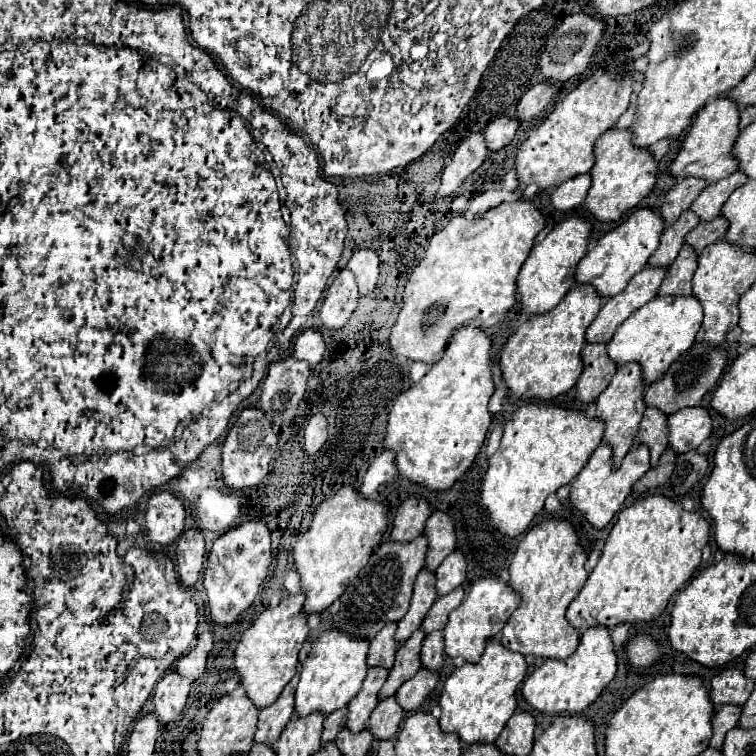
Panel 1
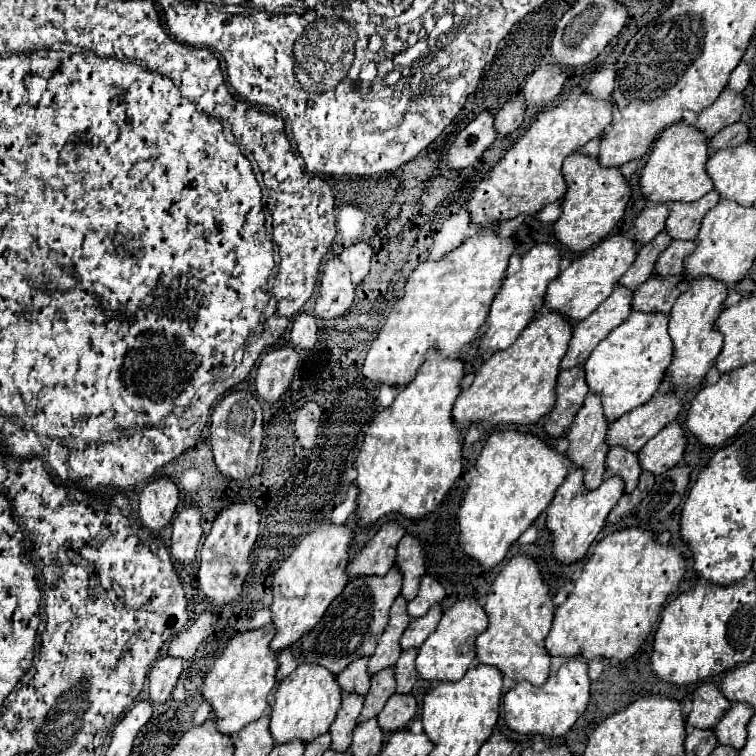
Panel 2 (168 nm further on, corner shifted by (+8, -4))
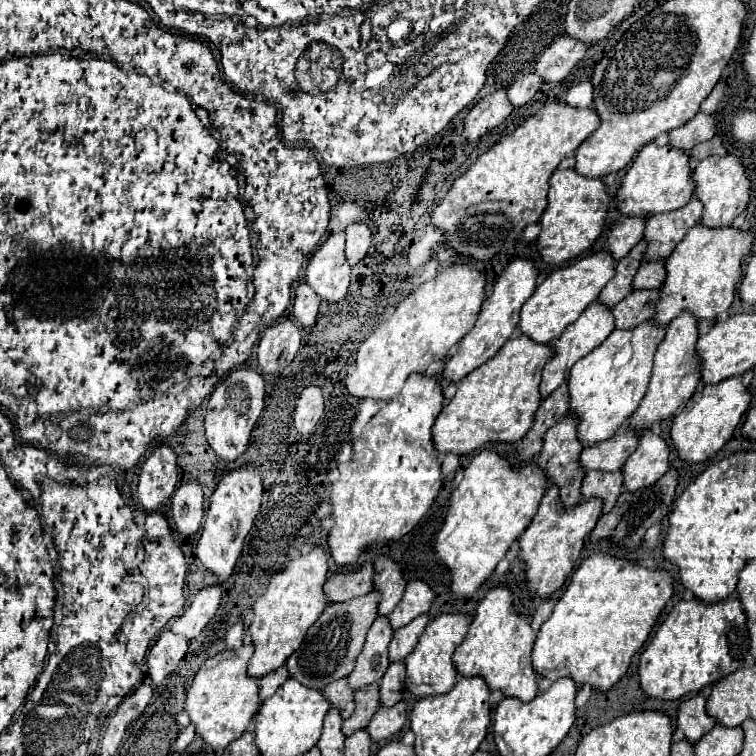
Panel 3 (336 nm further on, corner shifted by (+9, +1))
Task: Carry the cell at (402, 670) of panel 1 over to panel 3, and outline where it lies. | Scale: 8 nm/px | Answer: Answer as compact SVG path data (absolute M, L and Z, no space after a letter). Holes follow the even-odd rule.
M368 685L368 687L356 691L354 693L354 703L356 703L356 709L354 709L352 717L346 719L344 725L342 725L342 733L346 737L352 735L358 729L364 729L370 723L374 711L380 707L380 703L378 703L378 685Z

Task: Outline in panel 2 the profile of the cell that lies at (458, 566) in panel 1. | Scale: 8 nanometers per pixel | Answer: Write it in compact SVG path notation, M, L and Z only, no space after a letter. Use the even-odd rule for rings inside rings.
M425 574L423 578L421 578L421 588L419 588L419 594L409 602L409 614L413 616L413 618L417 618L417 616L423 616L433 604L439 604L441 600L445 598L445 588L441 586L441 582L435 578L435 576L431 576L431 574Z

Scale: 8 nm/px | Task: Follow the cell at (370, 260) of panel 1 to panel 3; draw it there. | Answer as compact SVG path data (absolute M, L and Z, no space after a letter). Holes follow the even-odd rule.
M352 223L346 227L346 257L350 265L356 265L364 259L364 253L370 247L370 229L366 223Z

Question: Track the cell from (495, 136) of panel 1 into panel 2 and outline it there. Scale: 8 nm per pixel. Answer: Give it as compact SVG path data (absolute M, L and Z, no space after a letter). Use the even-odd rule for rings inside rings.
M507 102L497 114L495 114L495 132L497 136L509 136L519 128L523 122L525 104L523 102Z

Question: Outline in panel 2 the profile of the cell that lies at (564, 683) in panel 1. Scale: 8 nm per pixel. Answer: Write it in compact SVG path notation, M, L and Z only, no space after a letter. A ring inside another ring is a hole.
M573 656L573 660L565 660L557 674L549 676L549 680L541 688L533 688L533 684L521 682L503 696L507 726L521 734L563 736L585 712L591 696L589 690L591 690L589 662L581 660L581 656Z

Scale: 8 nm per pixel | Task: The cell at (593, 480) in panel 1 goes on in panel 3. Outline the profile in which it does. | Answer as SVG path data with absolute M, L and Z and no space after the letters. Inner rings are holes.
M550 487L538 507L538 513L532 517L528 529L518 537L518 557L524 563L524 573L526 573L526 587L532 593L532 597L546 599L554 595L568 575L572 573L580 551L584 547L584 537L594 529L600 513L602 513L602 503L598 499L588 499L584 503L578 503L572 509L562 511L558 489Z

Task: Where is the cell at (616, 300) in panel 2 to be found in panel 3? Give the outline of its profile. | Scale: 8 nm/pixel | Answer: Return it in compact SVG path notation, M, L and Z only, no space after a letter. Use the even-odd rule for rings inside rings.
M594 301L592 305L588 305L588 309L574 321L570 323L564 333L552 343L552 349L554 349L554 355L552 359L544 365L542 369L542 383L540 383L540 395L542 399L546 399L560 383L564 383L568 379L568 373L572 369L572 365L586 357L590 351L594 351L598 345L604 343L604 339L614 331L614 319L612 319L612 311L606 307L606 305L600 305L598 301Z

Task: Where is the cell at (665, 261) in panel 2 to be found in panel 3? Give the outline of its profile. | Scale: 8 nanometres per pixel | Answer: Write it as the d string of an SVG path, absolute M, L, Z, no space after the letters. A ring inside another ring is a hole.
M664 259L642 263L632 281L632 289L660 289L664 283L664 275L666 275Z

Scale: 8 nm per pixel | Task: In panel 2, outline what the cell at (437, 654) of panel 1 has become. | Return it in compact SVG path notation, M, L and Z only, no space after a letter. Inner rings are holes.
M411 648L411 650L403 650L401 652L401 658L397 660L397 692L411 692L411 688L415 686L417 682L417 670L415 670L415 658L417 658L417 648Z

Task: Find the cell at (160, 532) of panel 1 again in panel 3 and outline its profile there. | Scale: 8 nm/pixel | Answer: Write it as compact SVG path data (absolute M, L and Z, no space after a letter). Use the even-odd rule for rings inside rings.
M160 443L140 465L138 499L142 507L148 513L158 511L160 505L170 501L176 485L178 485L176 453L168 445Z

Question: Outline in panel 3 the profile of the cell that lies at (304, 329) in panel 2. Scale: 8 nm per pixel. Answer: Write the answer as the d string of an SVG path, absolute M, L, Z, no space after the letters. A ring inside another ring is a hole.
M302 279L296 287L296 297L294 297L294 317L296 317L296 321L302 327L312 325L314 319L316 319L318 307L320 307L320 297Z

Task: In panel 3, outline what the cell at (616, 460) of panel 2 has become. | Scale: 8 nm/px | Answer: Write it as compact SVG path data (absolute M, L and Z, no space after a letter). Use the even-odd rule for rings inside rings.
M588 471L582 479L580 493L582 493L582 499L592 499L592 497L602 499L602 513L610 513L618 495L622 493L622 473Z

